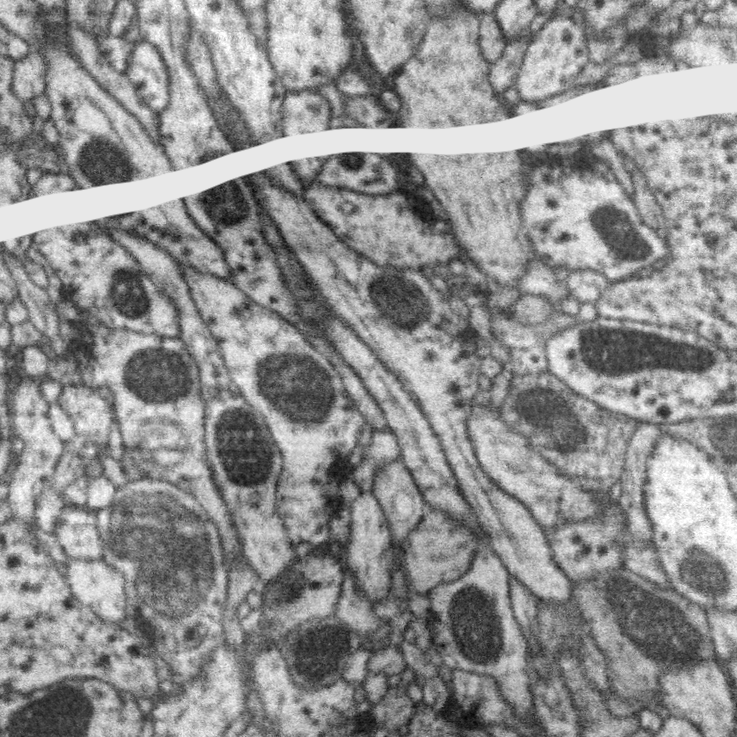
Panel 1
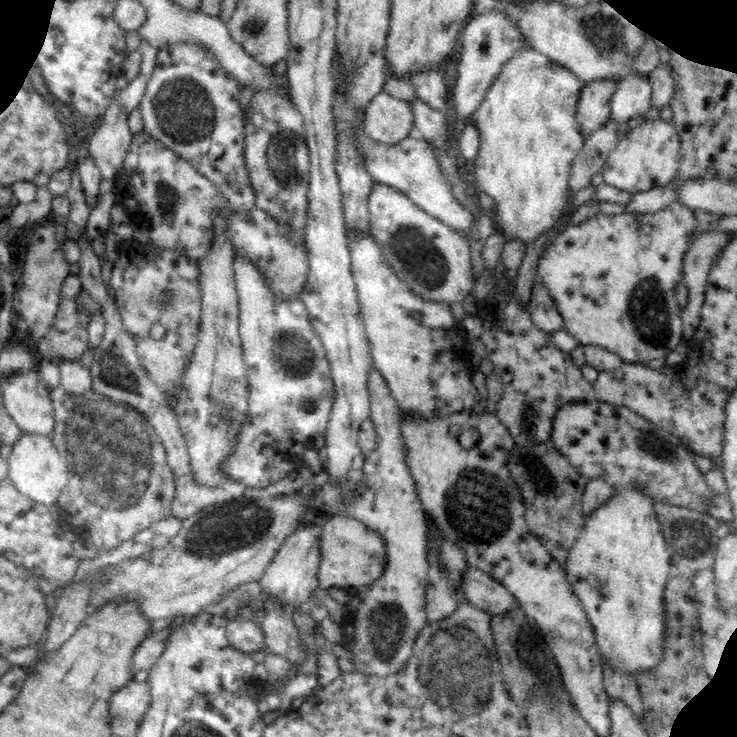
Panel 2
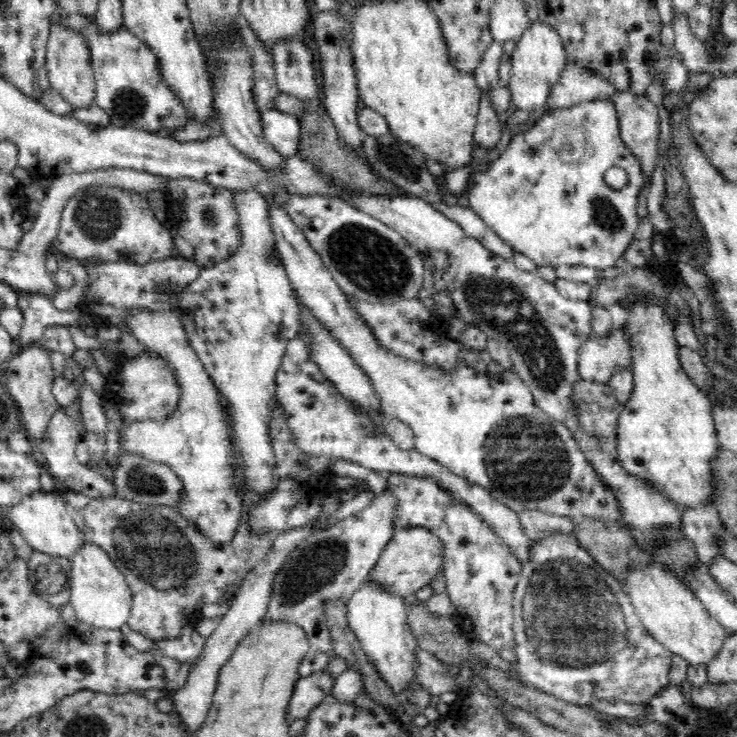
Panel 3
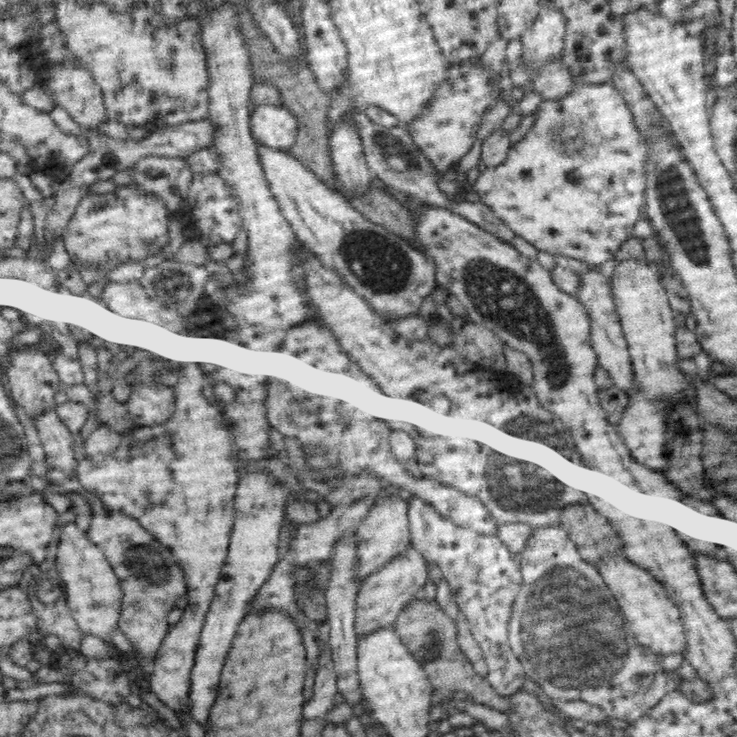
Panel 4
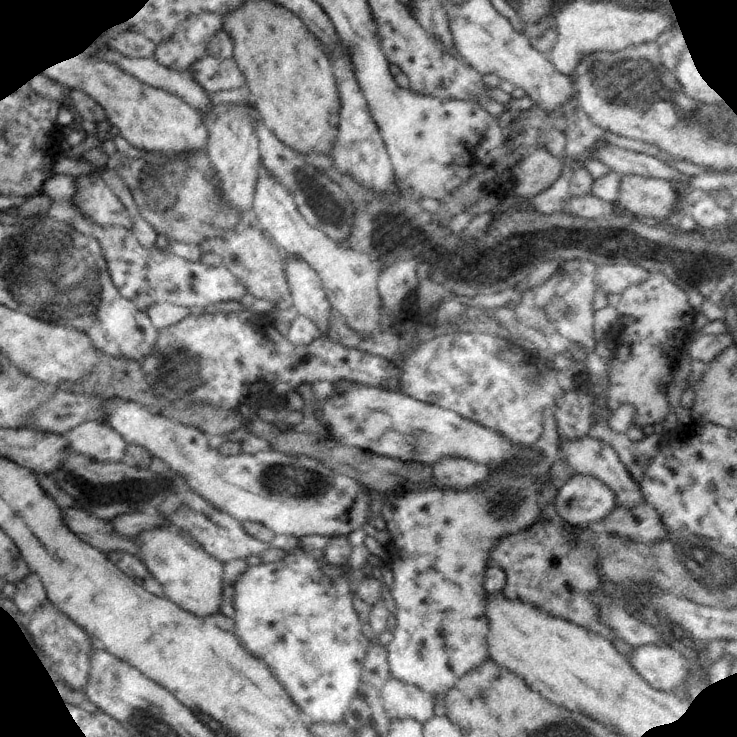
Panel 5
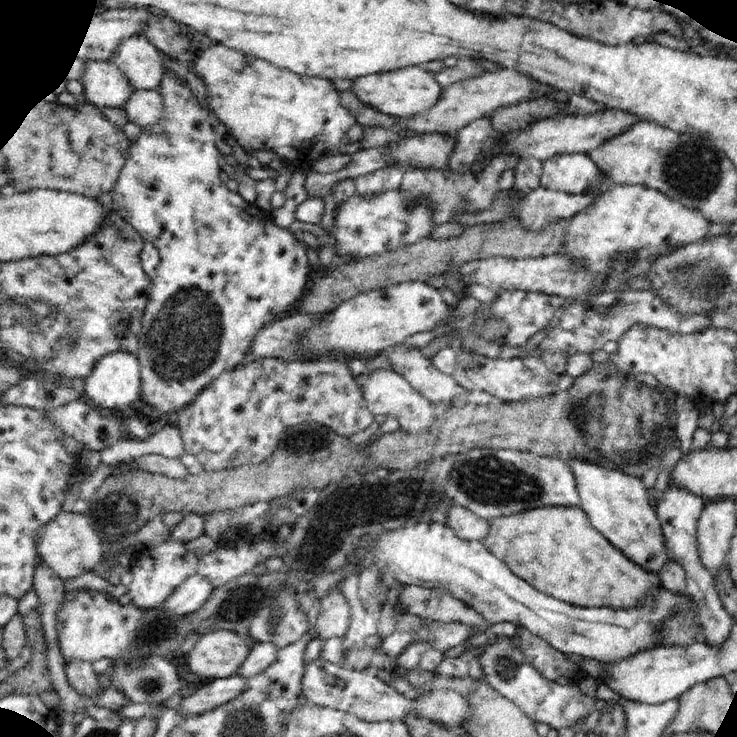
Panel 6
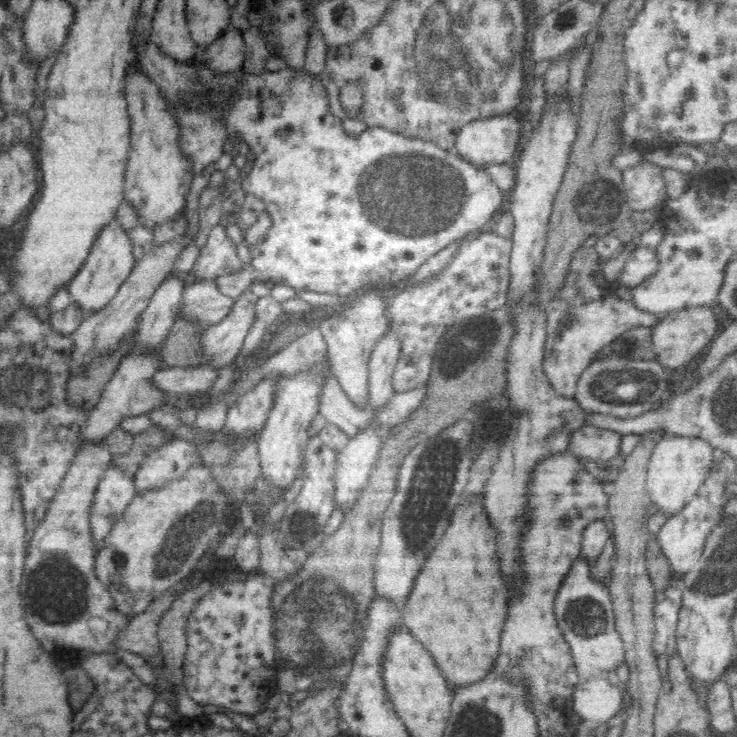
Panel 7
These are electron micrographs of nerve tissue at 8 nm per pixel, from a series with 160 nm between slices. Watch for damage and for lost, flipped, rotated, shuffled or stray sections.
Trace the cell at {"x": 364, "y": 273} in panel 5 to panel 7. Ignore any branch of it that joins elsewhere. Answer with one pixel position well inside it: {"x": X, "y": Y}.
{"x": 383, "y": 358}

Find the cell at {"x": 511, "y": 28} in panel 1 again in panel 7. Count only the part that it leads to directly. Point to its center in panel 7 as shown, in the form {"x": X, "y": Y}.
{"x": 206, "y": 15}

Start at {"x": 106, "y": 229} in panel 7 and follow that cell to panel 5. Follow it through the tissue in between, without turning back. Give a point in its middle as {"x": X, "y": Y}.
{"x": 189, "y": 577}

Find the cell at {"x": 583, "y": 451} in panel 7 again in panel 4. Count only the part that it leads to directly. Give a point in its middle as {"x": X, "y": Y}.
{"x": 103, "y": 443}

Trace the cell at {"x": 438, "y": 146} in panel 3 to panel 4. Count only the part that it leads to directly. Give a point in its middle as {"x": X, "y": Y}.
{"x": 394, "y": 64}

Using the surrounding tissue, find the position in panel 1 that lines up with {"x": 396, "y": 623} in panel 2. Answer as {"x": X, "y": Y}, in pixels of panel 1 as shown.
{"x": 483, "y": 614}

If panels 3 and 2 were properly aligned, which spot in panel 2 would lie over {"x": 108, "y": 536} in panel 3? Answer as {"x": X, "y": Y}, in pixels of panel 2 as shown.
{"x": 63, "y": 418}

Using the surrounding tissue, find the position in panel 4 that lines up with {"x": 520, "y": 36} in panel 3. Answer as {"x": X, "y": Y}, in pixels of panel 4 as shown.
{"x": 523, "y": 28}

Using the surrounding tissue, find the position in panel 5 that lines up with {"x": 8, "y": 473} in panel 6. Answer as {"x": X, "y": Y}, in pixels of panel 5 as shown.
{"x": 729, "y": 472}

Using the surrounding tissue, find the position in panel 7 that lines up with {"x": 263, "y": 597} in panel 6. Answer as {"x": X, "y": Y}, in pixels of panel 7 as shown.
{"x": 619, "y": 363}

